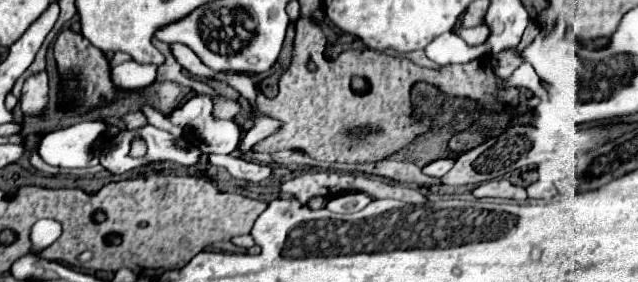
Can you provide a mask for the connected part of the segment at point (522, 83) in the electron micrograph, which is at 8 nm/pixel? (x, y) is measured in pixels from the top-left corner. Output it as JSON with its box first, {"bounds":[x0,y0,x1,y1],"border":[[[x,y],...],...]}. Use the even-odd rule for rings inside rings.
{"bounds":[508,63,542,93],"border":[[[528,63],[520,65],[520,67],[508,77],[508,81],[510,81],[512,87],[520,87],[520,89],[526,87],[526,89],[530,89],[530,91],[534,91],[534,93],[538,93],[538,91],[542,89],[540,77],[536,75],[536,71],[534,71]]]}

